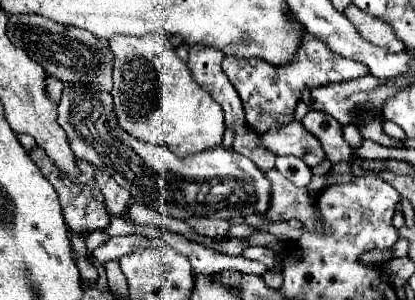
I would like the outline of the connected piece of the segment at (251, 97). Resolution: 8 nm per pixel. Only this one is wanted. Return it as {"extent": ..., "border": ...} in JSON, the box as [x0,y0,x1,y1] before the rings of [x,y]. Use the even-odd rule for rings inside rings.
{"extent":[222,32,368,134],"border":[[[308,32],[302,34],[302,44],[298,48],[298,54],[294,54],[294,58],[284,66],[272,66],[260,58],[238,58],[238,56],[230,54],[222,62],[222,70],[226,72],[232,86],[236,88],[236,92],[242,98],[246,122],[258,134],[266,132],[270,128],[276,128],[280,124],[292,122],[294,108],[300,102],[300,96],[304,90],[314,90],[324,84],[344,82],[344,80],[352,80],[352,78],[368,74],[368,68],[364,64],[338,56],[322,40],[318,40],[316,36],[312,36]]]}

